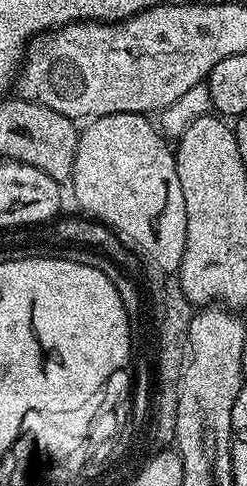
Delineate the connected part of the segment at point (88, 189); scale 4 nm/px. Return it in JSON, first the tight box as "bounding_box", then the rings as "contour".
{"bounding_box":[71,114,187,272],"contour":[[[105,114],[92,119],[86,125],[89,127],[80,131],[77,140],[71,187],[74,200],[85,209],[82,211],[113,230],[118,240],[142,263],[150,262],[157,270],[175,272],[181,266],[187,230],[183,188],[179,188],[177,159],[170,143],[149,121],[144,114]]]}

